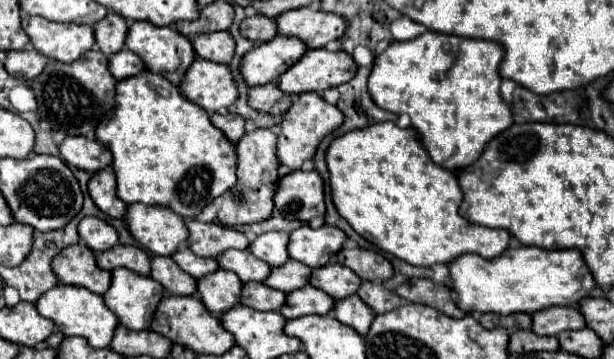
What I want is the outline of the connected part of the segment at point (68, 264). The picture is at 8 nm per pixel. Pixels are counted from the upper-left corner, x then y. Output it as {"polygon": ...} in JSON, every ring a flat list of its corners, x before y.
{"polygon":[[77,243,69,245,53,259,53,273,65,285,85,287,97,295,105,293,111,285,111,273,97,269,95,253,87,249,87,245]]}

